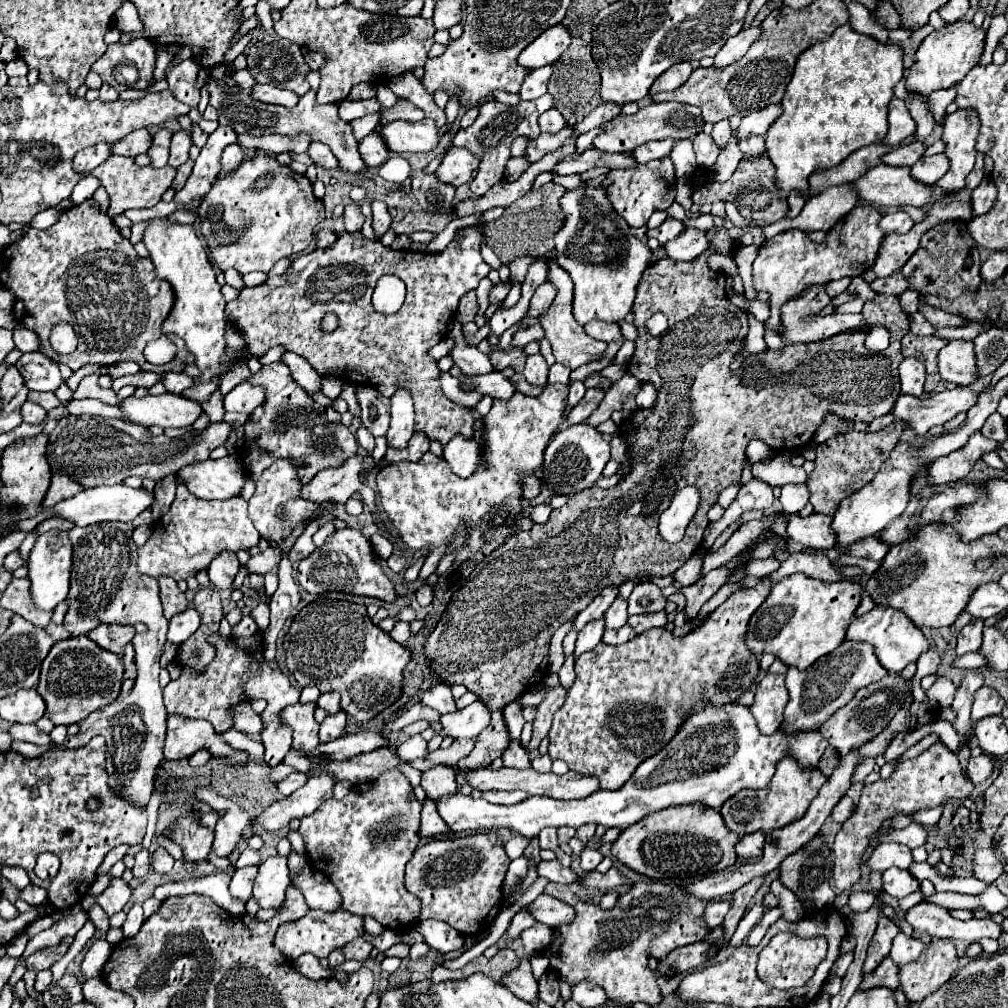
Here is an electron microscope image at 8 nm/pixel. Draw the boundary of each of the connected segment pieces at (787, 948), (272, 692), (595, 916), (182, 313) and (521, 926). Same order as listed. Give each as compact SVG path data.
M781 932L759 954L757 974L763 982L767 982L775 988L781 988L781 990L797 988L797 986L803 986L813 976L815 968L825 958L825 952L827 952L827 940L823 936L801 938L801 936L795 936L789 932Z
M213 632L207 638L209 644L215 646L215 658L203 672L191 672L189 668L183 668L181 676L173 682L169 682L163 688L163 700L169 714L181 714L185 718L203 718L211 722L215 731L219 734L233 727L231 708L241 702L251 702L257 698L267 700L265 710L265 732L263 732L263 744L265 744L265 762L269 766L277 766L283 762L287 752L291 750L291 728L281 724L279 714L283 708L299 702L299 690L291 686L287 674L281 672L275 660L267 662L263 656L263 638L251 636L251 638L221 638L219 632Z
M641 878L629 892L619 896L611 910L585 902L573 894L569 886L555 882L549 882L543 894L575 908L575 918L569 924L557 924L551 944L543 950L543 956L549 958L549 968L569 982L569 986L583 980L597 982L613 1002L625 1006L633 1002L659 1004L663 1000L657 978L649 968L649 958L661 962L671 950L703 940L711 932L711 928L703 924L707 902L695 898L679 884Z
M151 218L143 232L143 244L151 252L155 272L159 278L171 282L175 290L175 306L163 322L163 332L175 332L187 342L189 352L195 356L197 368L203 372L195 384L209 382L219 372L219 358L225 350L225 298L215 280L215 270L209 264L205 248L195 234L193 226L171 222L169 218Z
M523 908L519 914L515 914L515 918L511 920L511 926L509 926L509 930L507 930L507 942L513 942L513 940L517 940L517 938L521 938L521 932L523 930L527 930L527 928L531 928L535 924L535 920L533 920L533 916Z

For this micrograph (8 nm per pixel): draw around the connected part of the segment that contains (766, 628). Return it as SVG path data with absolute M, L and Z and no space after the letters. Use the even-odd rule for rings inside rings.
M791 574L773 586L767 600L751 616L747 646L755 654L769 652L787 666L805 670L845 640L849 620L859 602L861 584L847 584L847 580L821 582L805 574Z

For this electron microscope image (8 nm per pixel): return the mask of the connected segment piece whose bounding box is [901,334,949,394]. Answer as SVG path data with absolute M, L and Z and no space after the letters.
M905 334L903 336L903 346L901 354L903 356L913 356L919 358L927 364L927 380L925 380L925 392L935 392L941 376L937 370L937 354L943 346L947 346L949 340L941 340L937 336L915 336L915 334Z

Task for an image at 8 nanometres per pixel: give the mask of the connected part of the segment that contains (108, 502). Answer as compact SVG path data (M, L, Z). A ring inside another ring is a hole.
M115 484L115 486L97 486L97 488L87 488L79 492L77 496L63 500L55 504L55 512L61 518L67 518L75 526L91 526L97 522L131 522L137 514L147 510L155 502L155 492L147 492L143 486L141 488L129 488L125 484Z

